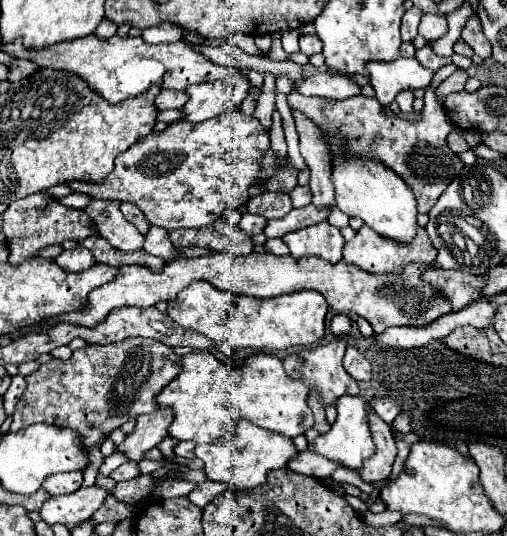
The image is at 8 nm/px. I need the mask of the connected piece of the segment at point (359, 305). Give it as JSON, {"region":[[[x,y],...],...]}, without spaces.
{"region":[[[216,252],[214,256],[174,260],[168,262],[164,270],[158,273],[150,272],[144,266],[120,266],[112,282],[90,290],[88,306],[76,312],[60,314],[56,318],[46,318],[40,330],[60,322],[94,328],[100,322],[104,322],[110,310],[114,308],[122,308],[122,306],[148,308],[159,301],[172,301],[190,282],[206,280],[214,288],[228,290],[240,296],[252,296],[252,298],[274,298],[298,290],[316,290],[326,298],[326,302],[336,312],[354,310],[358,316],[366,318],[372,324],[376,334],[380,334],[392,326],[424,326],[448,312],[448,304],[440,302],[440,298],[432,298],[432,290],[428,290],[428,286],[424,286],[424,282],[420,280],[420,274],[426,268],[430,266],[408,264],[400,276],[392,274],[392,278],[376,278],[376,274],[364,274],[360,268],[348,266],[344,260],[340,260],[338,264],[330,264],[312,256],[296,260],[292,256],[276,258],[272,254],[254,254],[254,252],[248,256],[232,256],[228,252]]]}

